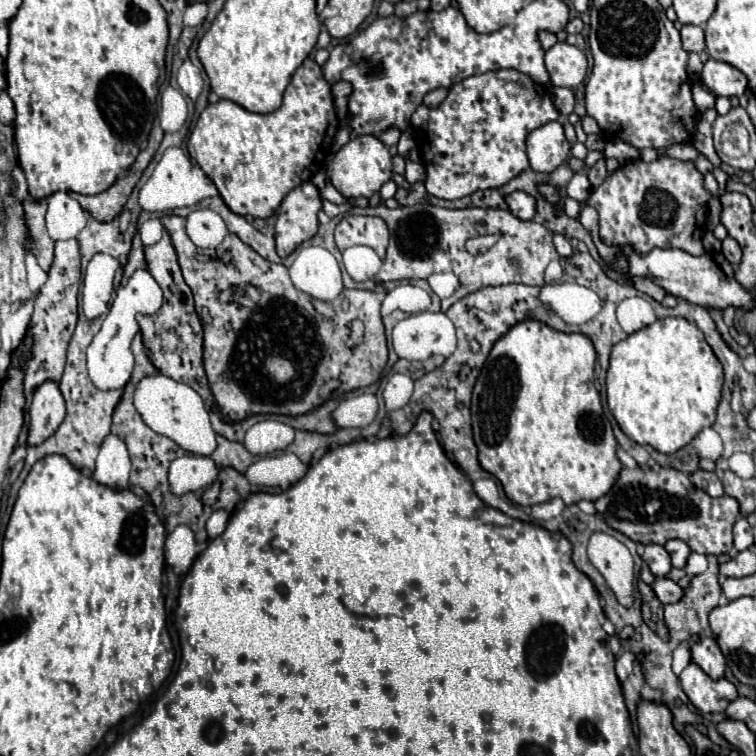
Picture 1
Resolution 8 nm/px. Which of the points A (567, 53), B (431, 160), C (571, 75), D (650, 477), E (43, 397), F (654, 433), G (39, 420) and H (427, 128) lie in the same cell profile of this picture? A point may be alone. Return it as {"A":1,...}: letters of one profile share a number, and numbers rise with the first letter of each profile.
{"A":1,"B":2,"C":1,"D":3,"E":4,"F":5,"G":4,"H":2}

